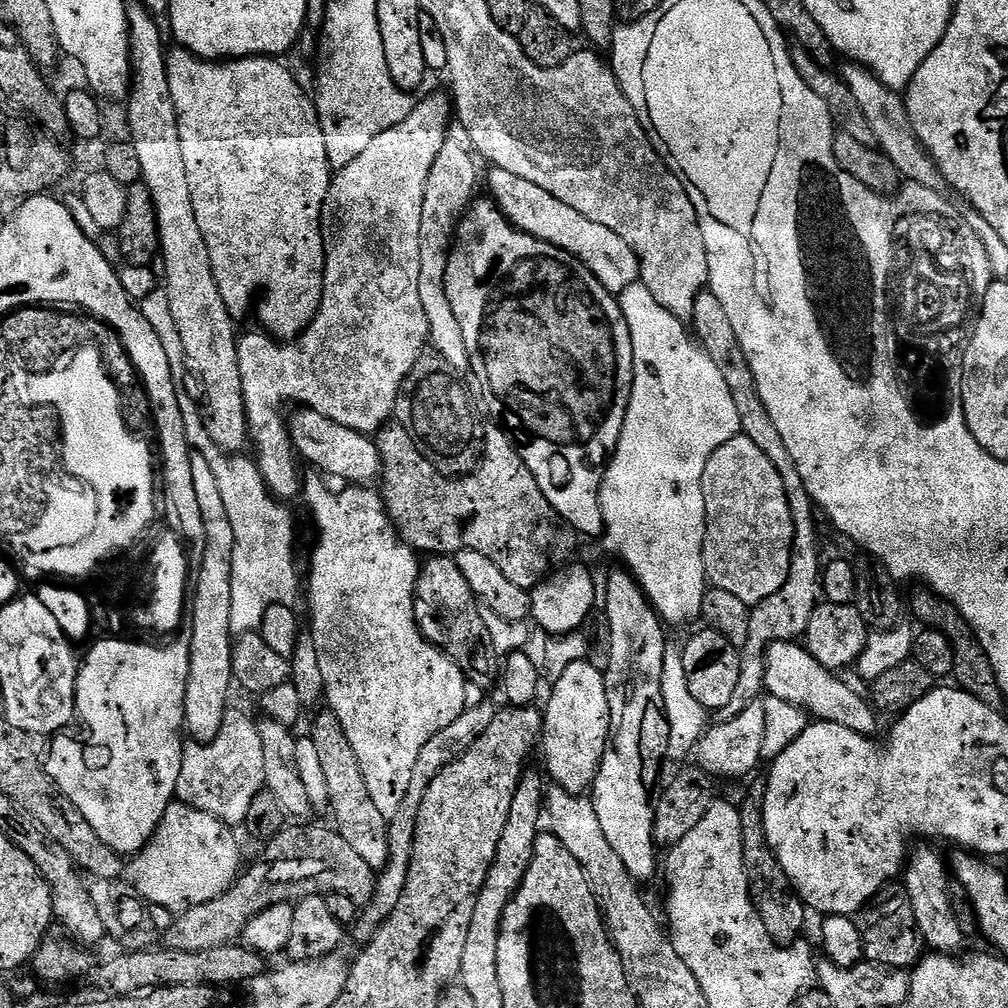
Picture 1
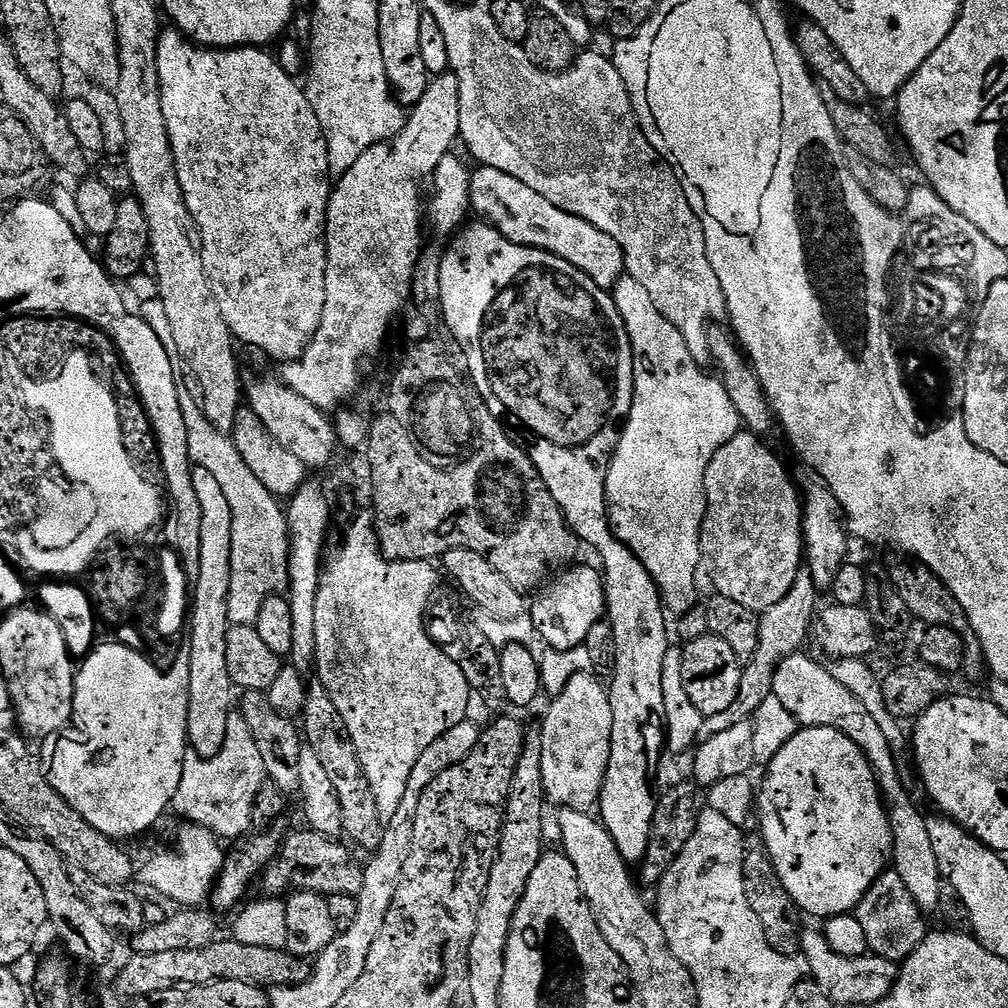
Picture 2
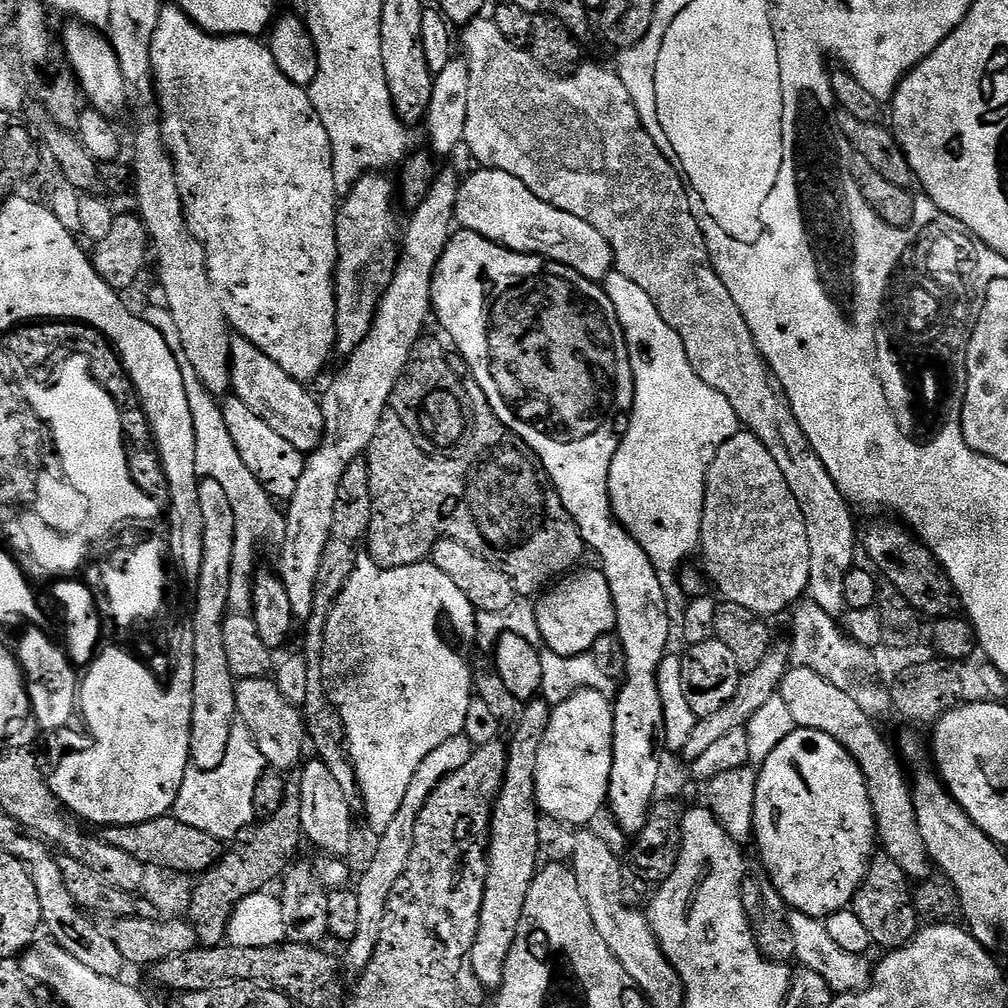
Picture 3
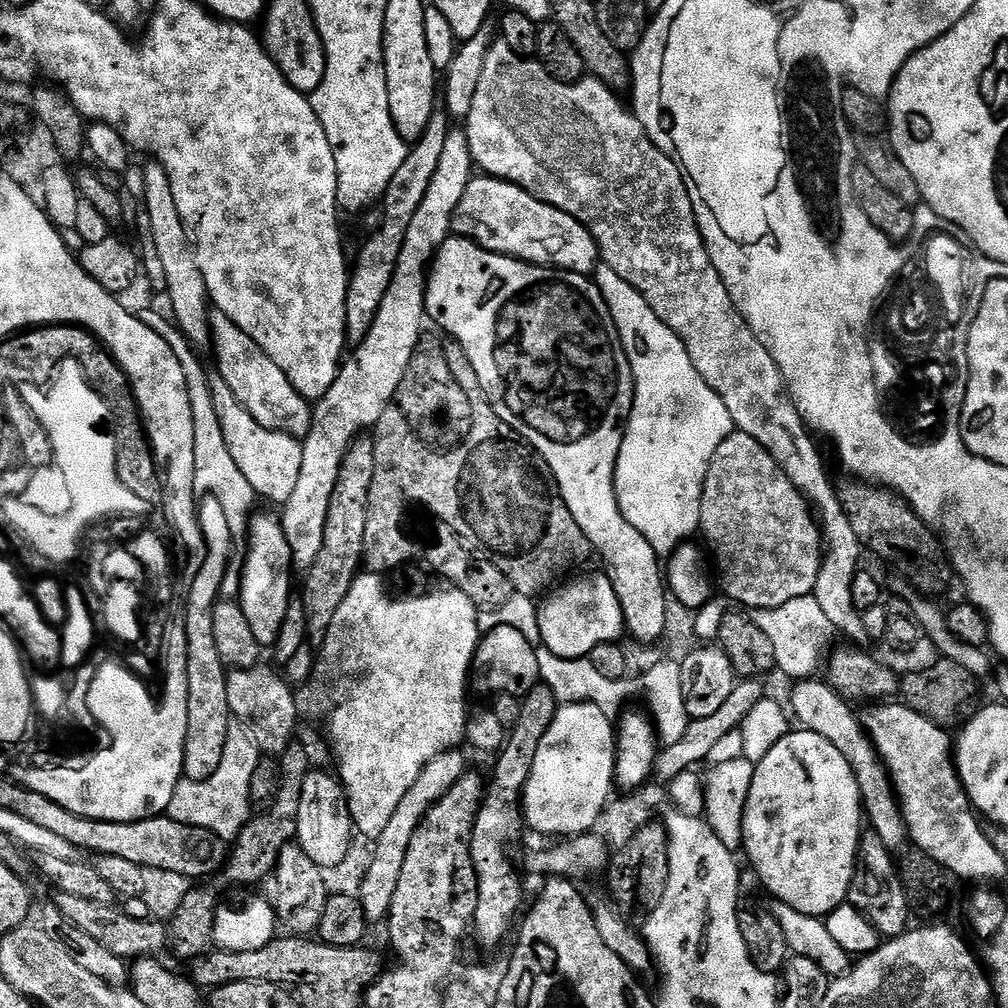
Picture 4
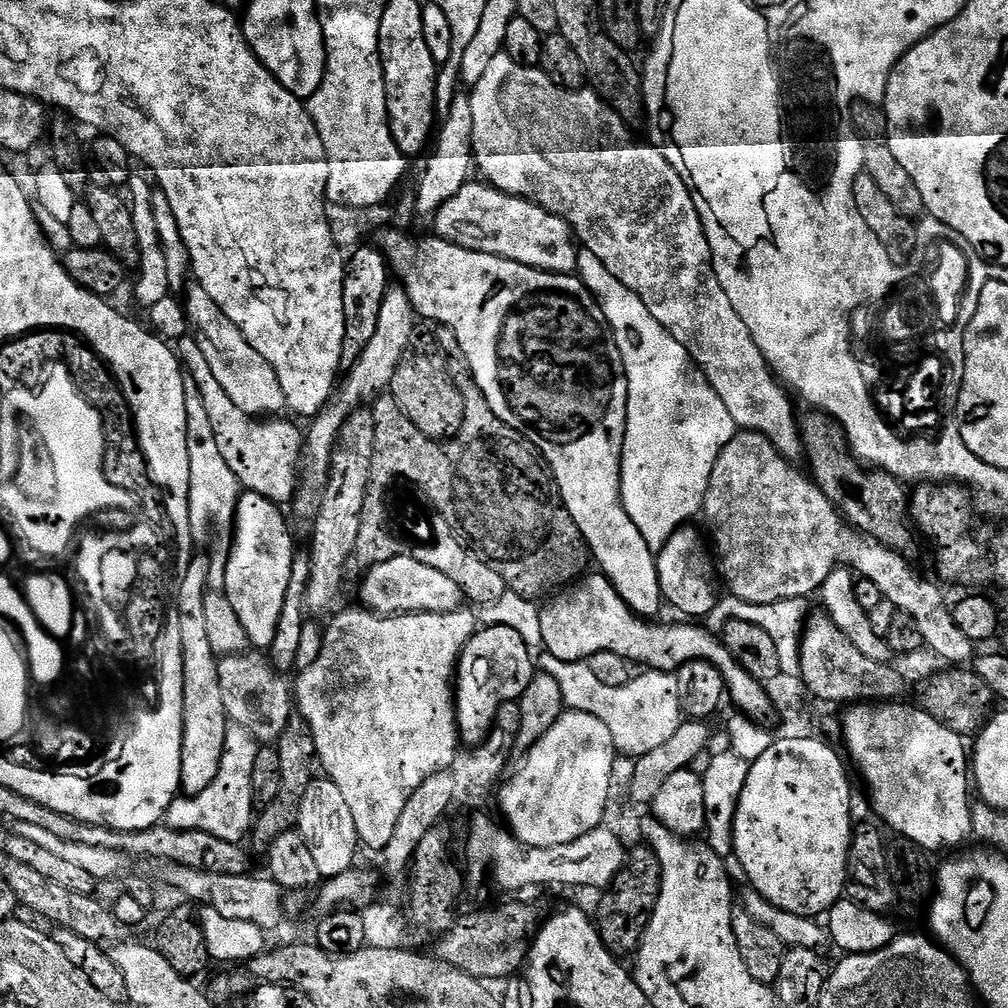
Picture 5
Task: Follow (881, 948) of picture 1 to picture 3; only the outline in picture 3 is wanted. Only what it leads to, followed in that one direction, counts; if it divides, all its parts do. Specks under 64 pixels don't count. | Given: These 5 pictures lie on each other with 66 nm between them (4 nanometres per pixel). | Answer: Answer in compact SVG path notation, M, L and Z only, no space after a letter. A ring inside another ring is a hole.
M883 854L873 855L868 862L868 873L860 884L859 890L854 894L850 911L866 926L866 934L873 945L880 950L900 948L909 944L918 931L918 917L916 908L912 905L912 888L910 879L903 872L902 867Z

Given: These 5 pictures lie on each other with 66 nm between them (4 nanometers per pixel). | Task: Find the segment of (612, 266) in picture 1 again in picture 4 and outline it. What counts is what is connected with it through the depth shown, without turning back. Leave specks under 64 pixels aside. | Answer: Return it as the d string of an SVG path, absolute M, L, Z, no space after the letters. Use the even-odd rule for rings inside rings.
M487 174L477 175L466 186L466 194L462 194L462 202L458 202L458 210L452 215L452 232L482 245L487 252L587 277L593 275L600 260L598 246L582 222L534 198L517 184Z

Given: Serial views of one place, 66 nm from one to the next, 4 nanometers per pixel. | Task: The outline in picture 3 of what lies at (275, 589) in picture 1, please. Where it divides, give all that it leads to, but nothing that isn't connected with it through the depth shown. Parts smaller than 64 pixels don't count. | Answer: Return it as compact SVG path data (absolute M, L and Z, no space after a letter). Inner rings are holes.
M149 304L141 309L143 320L158 330L166 340L172 353L178 355L178 370L182 370L182 386L186 386L186 402L190 402L190 415L194 418L194 458L196 459L197 477L213 480L222 486L226 498L230 501L230 510L234 510L234 558L230 574L230 590L228 591L228 606L232 612L247 613L252 607L252 582L257 575L256 551L260 548L260 540L264 544L279 542L284 539L285 513L280 512L277 501L269 496L268 491L260 485L258 478L250 474L246 462L238 455L234 440L226 430L223 407L202 386L194 366L187 358L180 355L182 342L179 341L178 326L174 323L168 308L156 308Z

